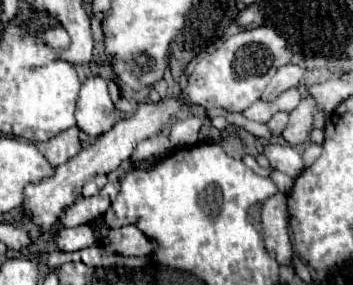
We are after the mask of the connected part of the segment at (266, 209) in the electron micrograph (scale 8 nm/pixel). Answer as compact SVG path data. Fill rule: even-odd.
M282 193L272 195L262 207L262 229L268 253L282 265L292 265L292 243L288 237L288 211Z

